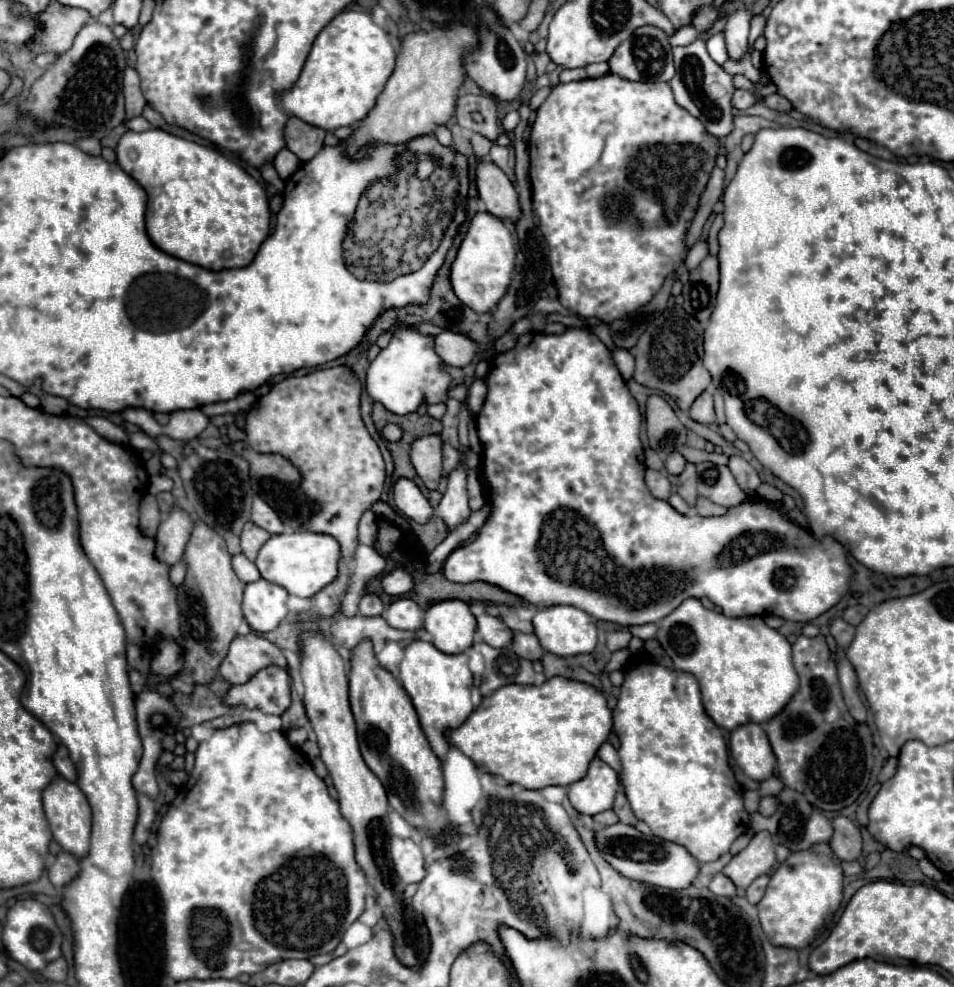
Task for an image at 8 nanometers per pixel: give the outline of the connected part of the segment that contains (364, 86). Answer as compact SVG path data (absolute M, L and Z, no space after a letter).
M343 10L319 32L299 80L279 94L279 102L287 114L321 130L355 126L373 108L393 68L395 50L387 32L377 26L367 12Z

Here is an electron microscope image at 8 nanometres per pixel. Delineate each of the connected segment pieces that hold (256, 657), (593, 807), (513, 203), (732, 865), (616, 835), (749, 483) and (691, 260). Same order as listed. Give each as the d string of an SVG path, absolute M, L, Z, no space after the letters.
M247 634L237 636L231 642L229 652L219 666L219 674L229 684L243 684L269 664L287 666L287 660L283 652L263 636Z
M593 758L587 774L569 786L569 800L577 812L595 816L613 806L617 788L615 770L599 758Z
M481 160L475 170L475 182L479 198L493 216L505 218L509 222L515 222L521 216L517 192L497 164Z
M757 832L749 846L735 854L723 868L723 874L731 878L737 888L747 888L757 876L771 872L775 866L775 850L769 832Z
M623 822L611 824L611 826L595 826L595 846L601 852L601 856L625 878L649 884L649 886L661 886L661 888L687 888L699 870L699 864L695 864L693 856L685 848L673 842L665 842L661 838L651 836L649 840L635 828L627 826Z
M731 456L731 458L729 458L729 470L731 470L731 474L735 476L739 488L747 494L747 500L755 498L753 492L759 488L761 480L759 480L757 472L751 468L751 464L745 462L741 456Z
M697 242L697 244L693 244L693 246L689 248L689 252L687 252L685 268L687 268L689 272L693 272L705 256L707 256L707 242Z

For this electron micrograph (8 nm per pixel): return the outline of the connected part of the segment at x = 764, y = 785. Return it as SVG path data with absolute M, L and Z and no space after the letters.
M767 778L763 782L759 782L759 796L771 796L777 794L781 790L781 782L777 778Z

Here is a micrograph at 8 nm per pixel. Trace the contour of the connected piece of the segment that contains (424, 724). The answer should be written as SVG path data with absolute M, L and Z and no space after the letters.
M413 640L403 650L403 660L399 664L399 682L409 694L421 728L427 734L431 748L443 760L445 752L451 748L443 736L447 728L459 728L473 712L471 702L471 688L473 688L473 674L469 670L469 656L467 654L445 654L437 650L431 642Z

